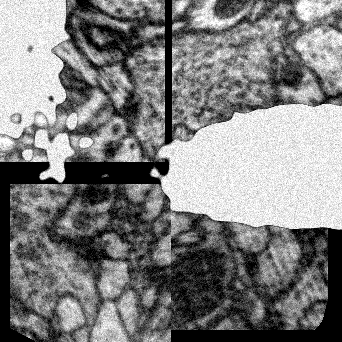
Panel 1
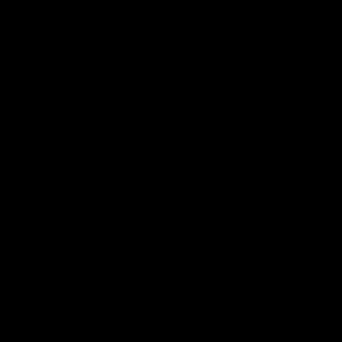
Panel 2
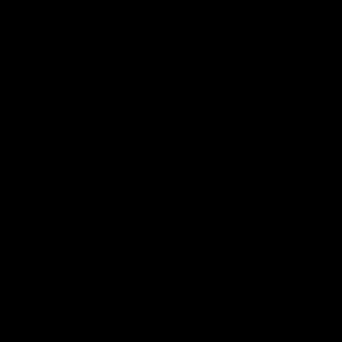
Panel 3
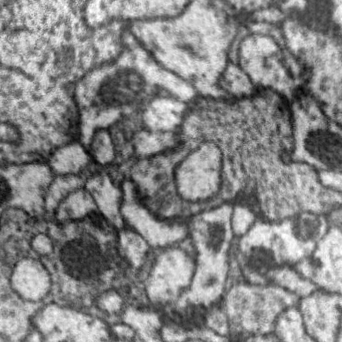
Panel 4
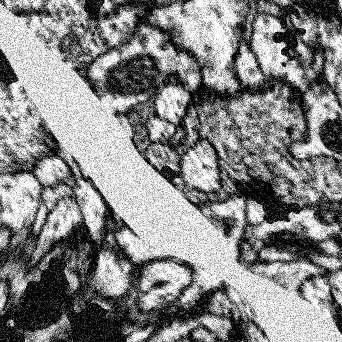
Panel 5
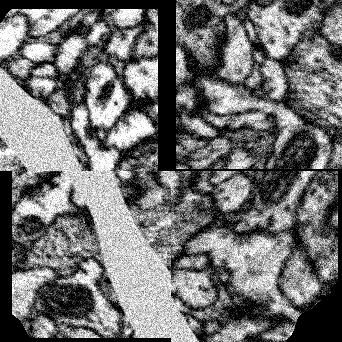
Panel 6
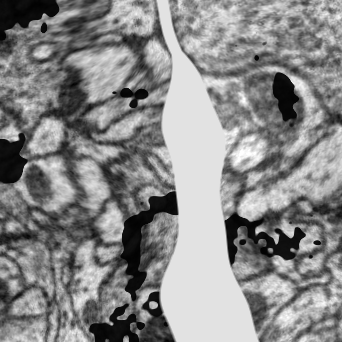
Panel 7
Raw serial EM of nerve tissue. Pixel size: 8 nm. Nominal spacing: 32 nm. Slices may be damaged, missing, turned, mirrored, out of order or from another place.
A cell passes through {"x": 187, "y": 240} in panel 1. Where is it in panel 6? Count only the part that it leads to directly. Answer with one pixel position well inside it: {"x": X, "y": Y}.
{"x": 143, "y": 88}

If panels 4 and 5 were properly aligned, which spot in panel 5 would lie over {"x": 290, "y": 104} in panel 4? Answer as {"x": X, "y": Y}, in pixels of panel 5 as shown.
{"x": 302, "y": 95}

